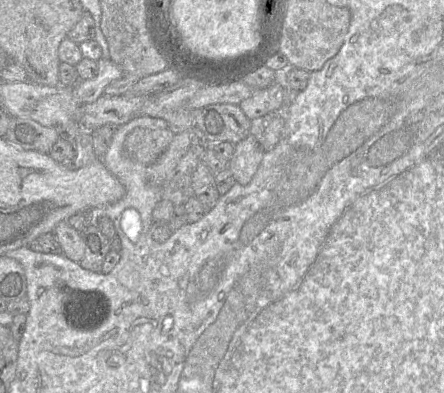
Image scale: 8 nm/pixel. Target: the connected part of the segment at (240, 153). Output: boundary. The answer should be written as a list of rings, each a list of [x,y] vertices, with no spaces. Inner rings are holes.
[[[249,134],[234,145],[234,153],[227,163],[235,181],[247,185],[256,173],[264,156],[258,141]]]

